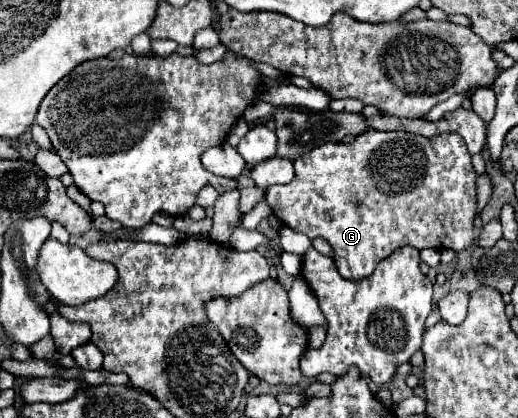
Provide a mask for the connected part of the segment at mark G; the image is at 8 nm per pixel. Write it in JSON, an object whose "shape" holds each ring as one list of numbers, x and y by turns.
{"shape":[[367,129,359,137,355,137,355,141,349,143,349,145,345,145,345,143,327,143,327,145,315,147,309,153,297,157,295,159,295,179,291,183,287,183,287,185,273,185,273,187,269,187,265,191,265,197,267,197,269,207,273,209,273,215,281,223,289,225,295,231,305,233,309,239,323,237,331,245,333,255,335,255,333,261,335,261,339,273,345,279,365,279,365,277,369,277,375,271,377,261,383,261,395,249,405,247,405,245,411,245,411,247,415,247,419,251,421,249,435,249,435,251,453,249,457,253,467,249,467,247,471,247,473,241,475,241,475,233,473,233,475,203,477,203,475,181,477,181,477,175,475,175,475,171,471,167,471,155,467,151,467,145,465,145,463,137,459,137,457,133,443,133,443,135,427,139,427,137,421,137,421,135,415,135,415,133,407,133,407,131,375,131,375,129]]}

